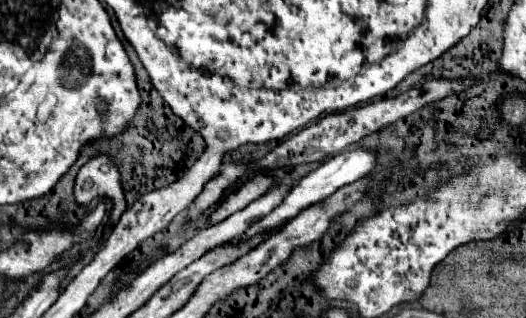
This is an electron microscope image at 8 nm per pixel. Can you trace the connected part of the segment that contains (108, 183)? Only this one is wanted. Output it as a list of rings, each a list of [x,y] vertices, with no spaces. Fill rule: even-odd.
[[[104,155],[88,161],[80,169],[80,173],[76,177],[76,185],[74,185],[74,195],[76,195],[78,203],[90,203],[92,199],[110,197],[114,203],[112,215],[110,215],[110,225],[114,225],[126,209],[126,201],[124,201],[122,187],[120,187],[118,167]]]

